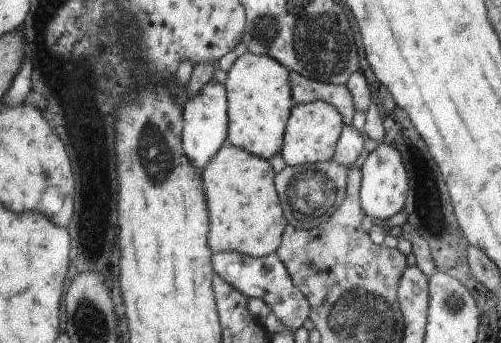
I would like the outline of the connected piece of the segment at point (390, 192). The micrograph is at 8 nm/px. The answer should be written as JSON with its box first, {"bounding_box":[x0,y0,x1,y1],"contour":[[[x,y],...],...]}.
{"bounding_box":[359,144,408,220],"contour":[[[379,144],[376,150],[368,154],[368,158],[361,167],[363,171],[362,190],[359,199],[363,202],[363,210],[367,216],[378,220],[388,220],[390,216],[398,214],[404,207],[406,192],[408,192],[408,176],[403,164],[403,156],[394,146]]]}

